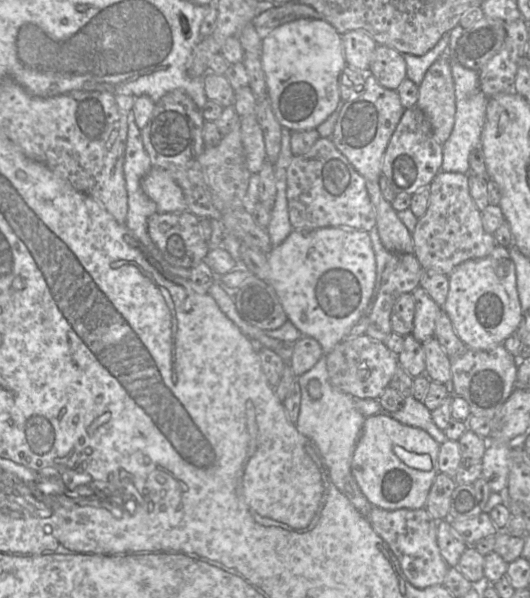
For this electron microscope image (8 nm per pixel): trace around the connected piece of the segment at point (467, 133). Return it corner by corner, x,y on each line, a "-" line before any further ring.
457,25
450,31
450,42
444,52
450,57
452,77
455,87
456,112
455,122
449,138
442,144
442,165
441,171
469,174
469,154
481,147
481,134
486,121
486,107
489,98
483,93
479,83
479,71
468,69
454,60
454,52
458,40
464,33
464,28

